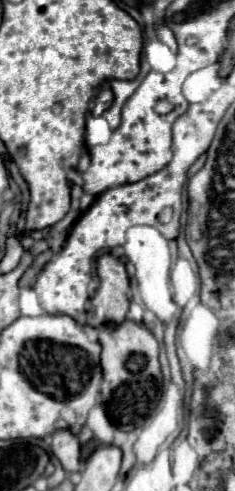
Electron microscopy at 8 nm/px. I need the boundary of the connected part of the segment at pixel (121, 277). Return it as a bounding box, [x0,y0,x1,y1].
[88,254,130,326]

